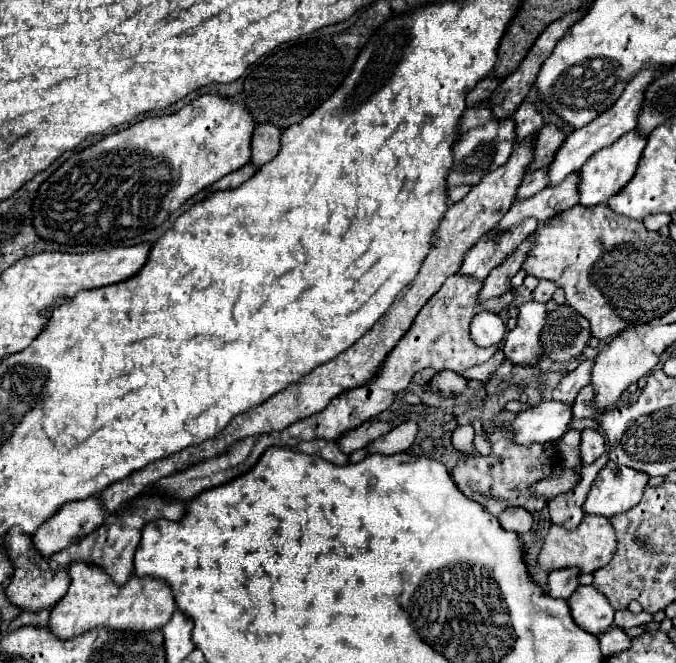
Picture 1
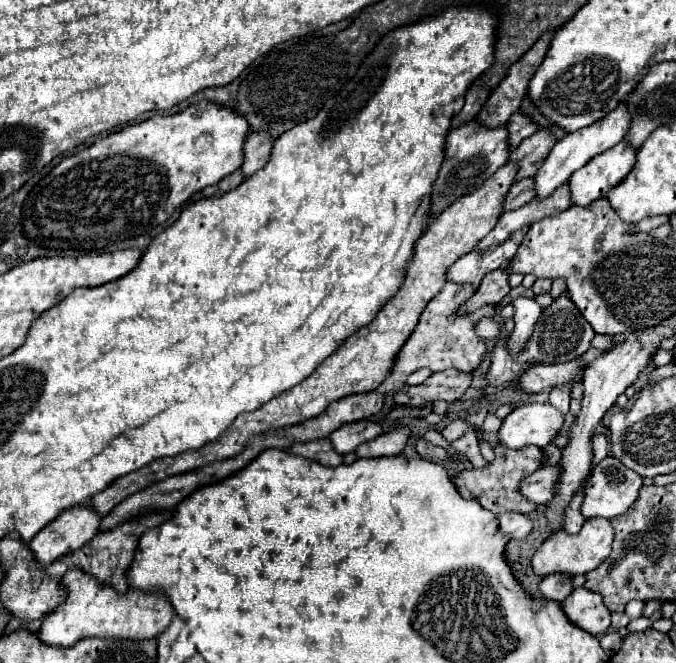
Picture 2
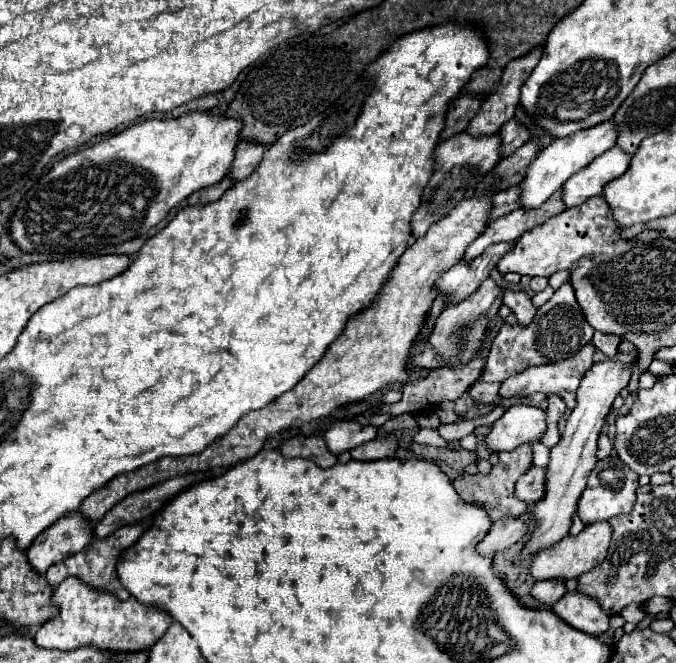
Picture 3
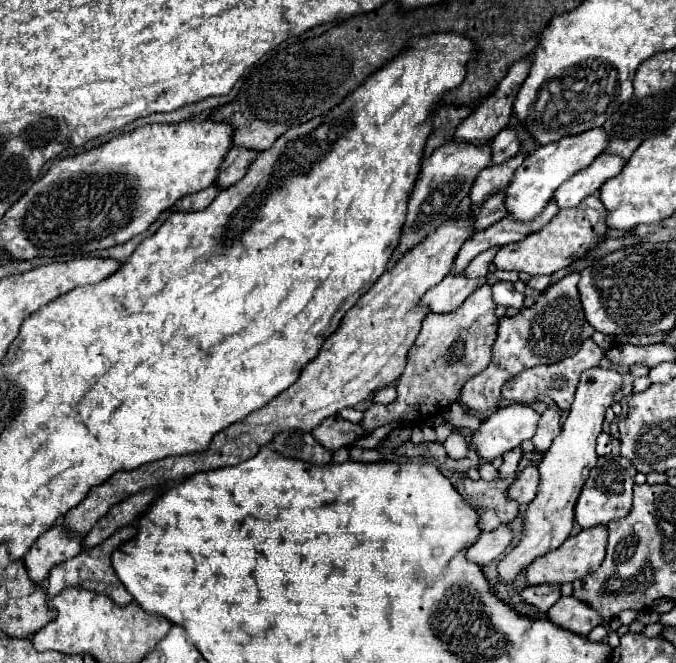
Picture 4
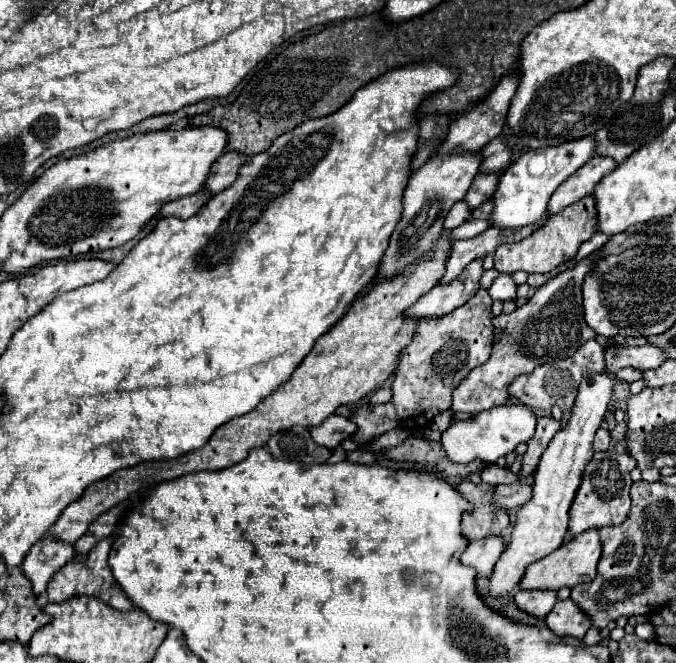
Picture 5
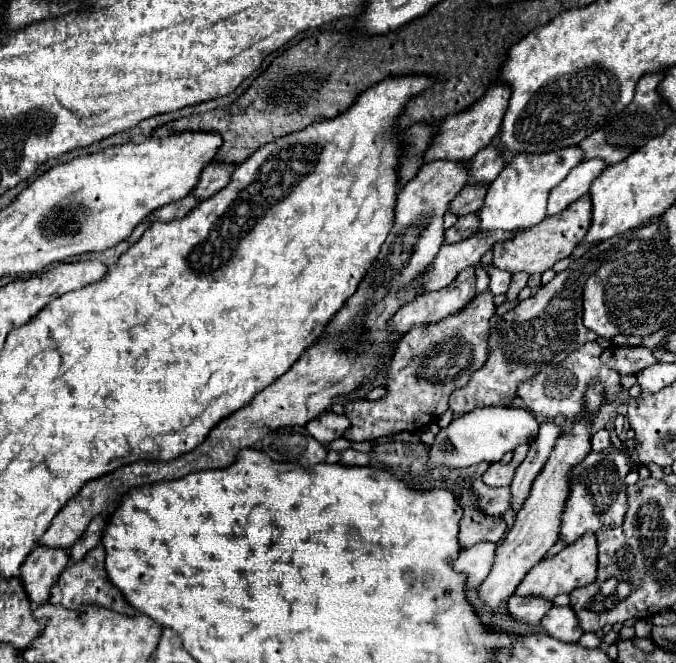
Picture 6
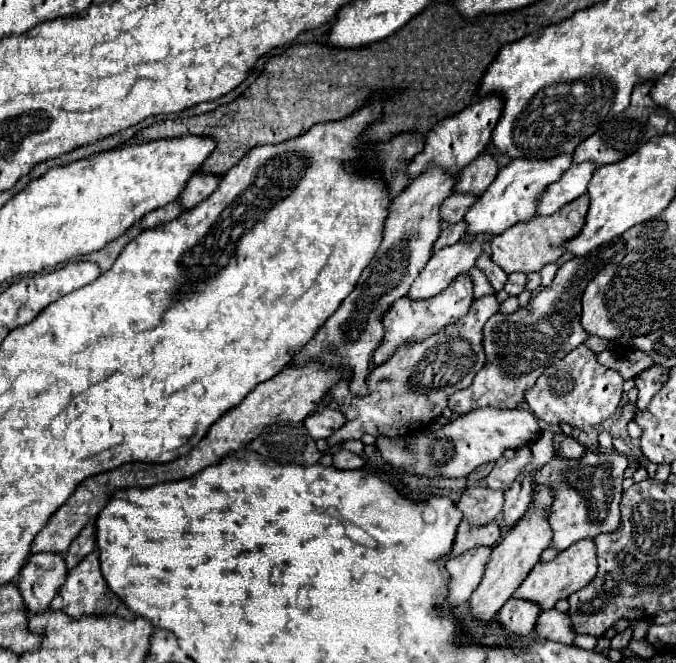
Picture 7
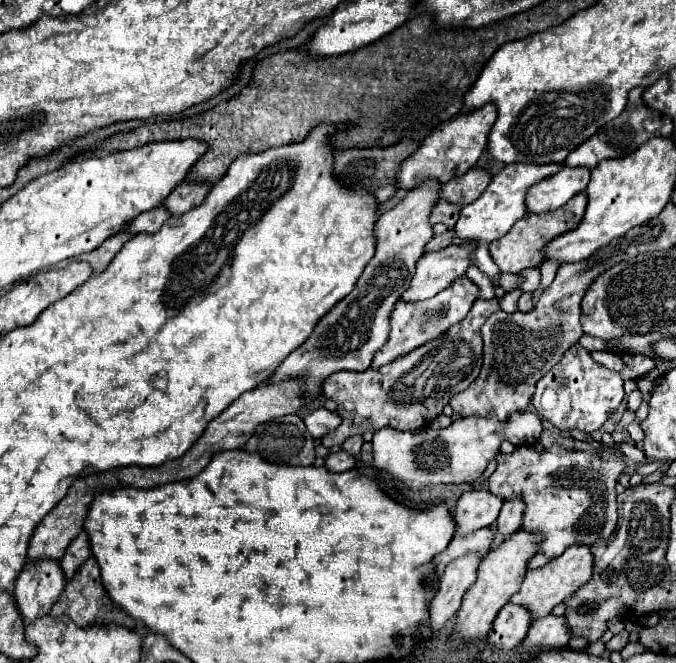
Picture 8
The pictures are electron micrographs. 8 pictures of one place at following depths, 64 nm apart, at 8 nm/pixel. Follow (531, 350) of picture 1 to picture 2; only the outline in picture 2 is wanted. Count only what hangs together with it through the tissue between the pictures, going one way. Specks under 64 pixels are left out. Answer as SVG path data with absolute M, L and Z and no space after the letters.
M516 298L512 300L514 306L514 330L510 332L510 342L508 342L508 350L522 352L522 348L526 348L534 326L542 314L542 308L538 306L538 302L534 298Z

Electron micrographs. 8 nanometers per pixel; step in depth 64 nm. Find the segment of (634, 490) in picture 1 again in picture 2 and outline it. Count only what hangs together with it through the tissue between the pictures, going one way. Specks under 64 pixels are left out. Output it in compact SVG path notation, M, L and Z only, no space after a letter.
M614 456L604 458L592 468L592 478L586 486L586 496L582 502L582 516L584 518L614 518L624 514L638 498L638 490L642 488L642 476L632 472L630 468L624 468Z

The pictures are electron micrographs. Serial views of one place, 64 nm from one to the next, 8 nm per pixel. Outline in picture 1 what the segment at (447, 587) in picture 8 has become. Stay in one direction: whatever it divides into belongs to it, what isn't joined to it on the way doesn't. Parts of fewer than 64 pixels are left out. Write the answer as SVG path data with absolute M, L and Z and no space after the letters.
M506 508L498 520L504 530L518 532L520 536L532 528L532 514L526 508Z

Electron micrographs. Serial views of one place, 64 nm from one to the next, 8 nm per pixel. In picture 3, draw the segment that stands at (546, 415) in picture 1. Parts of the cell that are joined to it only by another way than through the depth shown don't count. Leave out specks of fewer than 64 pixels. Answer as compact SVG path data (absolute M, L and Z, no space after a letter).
M516 404L494 422L492 432L486 436L488 450L514 450L520 444L540 442L540 436L544 436L546 428L544 408L532 404Z

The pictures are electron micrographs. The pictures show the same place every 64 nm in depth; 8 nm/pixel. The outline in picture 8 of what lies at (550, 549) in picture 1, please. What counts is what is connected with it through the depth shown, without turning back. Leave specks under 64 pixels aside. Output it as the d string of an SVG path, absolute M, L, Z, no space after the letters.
M570 546L562 556L552 558L542 568L528 570L520 590L512 596L512 602L526 606L534 618L542 618L550 614L556 604L564 602L570 594L574 594L580 586L584 586L592 578L592 568L594 568L594 556L590 552L590 546Z

